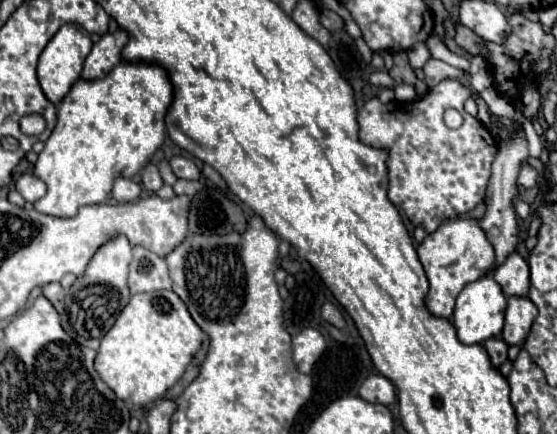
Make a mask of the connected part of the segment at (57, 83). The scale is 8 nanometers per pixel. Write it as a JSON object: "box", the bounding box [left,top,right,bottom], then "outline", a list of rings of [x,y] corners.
{"box":[38,24,92,104],"outline":[[[66,24],[66,26],[62,26],[54,34],[54,38],[48,42],[44,52],[40,54],[38,82],[40,82],[40,88],[42,88],[44,96],[52,104],[58,104],[70,92],[72,84],[80,78],[80,72],[82,72],[82,66],[84,66],[84,60],[86,60],[90,48],[92,48],[90,34],[80,24]]]}

